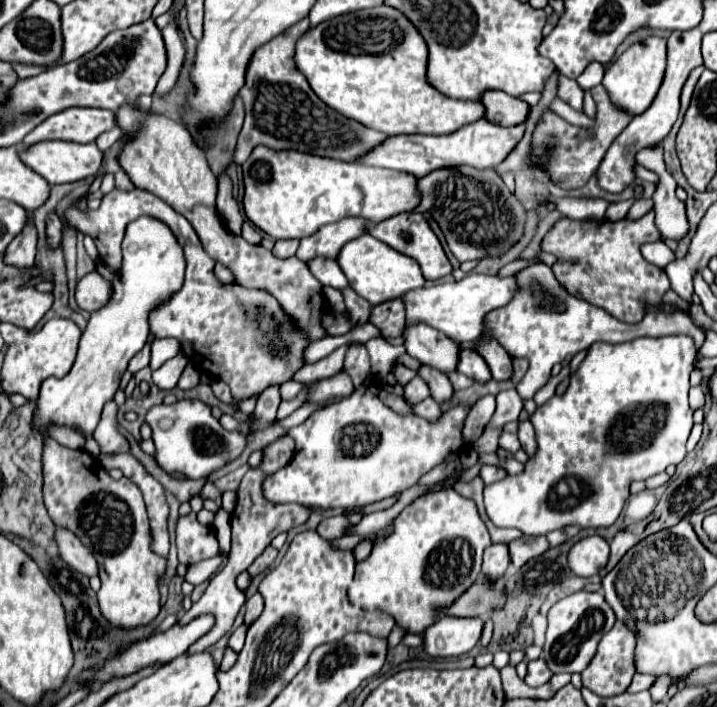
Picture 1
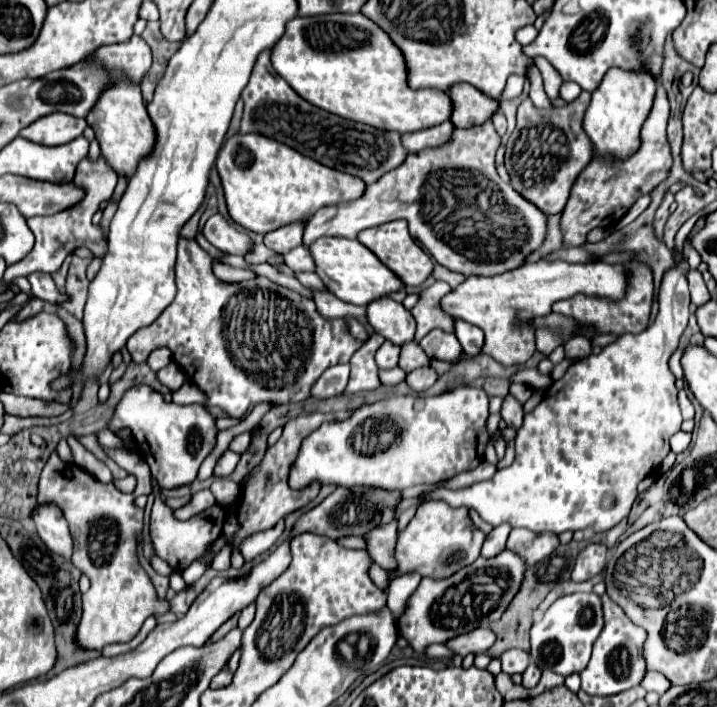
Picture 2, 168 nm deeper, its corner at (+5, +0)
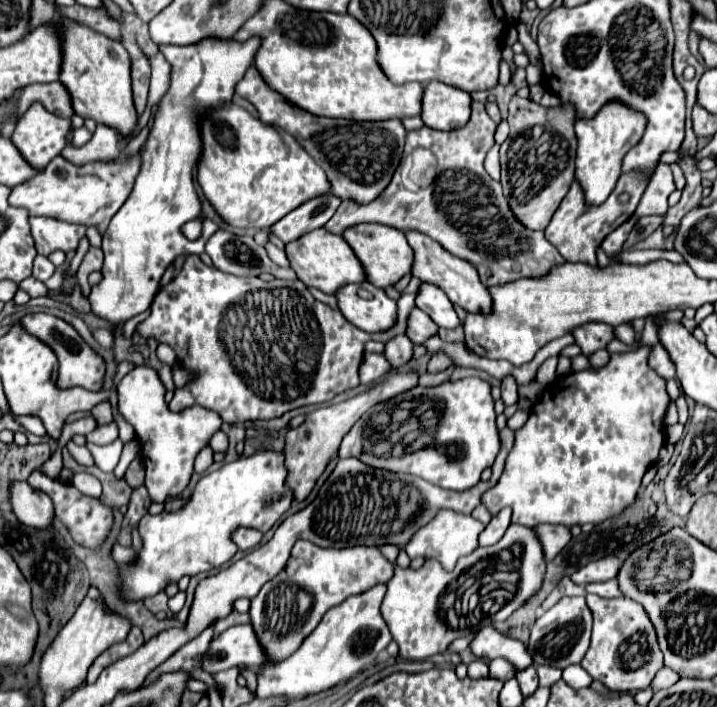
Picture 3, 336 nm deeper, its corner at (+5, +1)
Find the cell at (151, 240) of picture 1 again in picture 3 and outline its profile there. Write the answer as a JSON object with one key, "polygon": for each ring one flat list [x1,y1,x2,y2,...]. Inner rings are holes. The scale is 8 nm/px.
{"polygon":[[258,38,246,42,202,40,200,44,190,46,158,46,164,58,172,64,172,82,160,102,160,110,148,134,142,152,142,170,136,178,134,190,110,220,110,226,102,238,104,278,98,286,92,286,92,292,88,296,92,312,102,320,120,324,150,308,158,292,158,282,172,260,184,252,189,255,203,253,206,242,219,229,214,221,203,217,200,200,192,182,192,172,202,150,198,114,204,114,206,110,218,108,222,102,232,100,234,86,252,66,258,46],[199,218,202,218,200,238,195,241,186,240,180,232,180,226,188,220]]}

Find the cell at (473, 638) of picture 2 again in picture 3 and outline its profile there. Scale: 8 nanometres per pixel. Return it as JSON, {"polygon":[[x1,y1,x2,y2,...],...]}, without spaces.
{"polygon":[[492,626,482,628,474,638,474,642,470,644,470,648,482,660,494,660,494,658,508,660,516,672,532,666,532,656,528,654,526,646,510,636,500,634]]}

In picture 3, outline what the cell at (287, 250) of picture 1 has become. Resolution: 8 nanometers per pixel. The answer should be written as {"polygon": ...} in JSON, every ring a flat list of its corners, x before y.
{"polygon":[[330,192,316,196,314,200,306,200,306,204,300,204,292,212,288,212,270,230,282,242,292,242,310,230,322,228,334,216,340,202,342,200]]}

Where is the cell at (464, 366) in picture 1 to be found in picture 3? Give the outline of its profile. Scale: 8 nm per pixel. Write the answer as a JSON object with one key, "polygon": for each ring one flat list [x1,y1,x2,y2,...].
{"polygon":[[414,308,414,312,410,312,408,326,406,326,406,336,412,340,412,344,422,344,428,336,432,336,436,332,438,332,438,326,430,320,430,316,426,316,418,308]]}

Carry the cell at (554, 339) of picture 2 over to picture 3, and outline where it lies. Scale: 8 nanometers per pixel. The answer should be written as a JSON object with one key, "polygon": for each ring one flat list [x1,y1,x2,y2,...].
{"polygon":[[584,324,572,330,572,336,576,338,576,344,582,348,584,356,594,354,596,350,602,350,608,346,610,340,614,340,614,328,610,324]]}

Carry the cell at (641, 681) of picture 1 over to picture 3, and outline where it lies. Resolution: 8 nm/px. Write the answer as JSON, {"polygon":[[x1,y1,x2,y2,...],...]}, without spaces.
{"polygon":[[662,668,662,670,658,672,658,676,654,678,654,682,652,682,652,688,654,688,654,690,670,688,670,686,672,686,672,684,676,684,678,680,680,680,678,672,674,672,672,668]]}

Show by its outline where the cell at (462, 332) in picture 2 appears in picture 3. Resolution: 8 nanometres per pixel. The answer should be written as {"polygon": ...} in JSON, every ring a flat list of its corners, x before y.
{"polygon":[[420,284,416,294,416,308,422,308,440,328,456,328,460,324,454,306,436,284]]}

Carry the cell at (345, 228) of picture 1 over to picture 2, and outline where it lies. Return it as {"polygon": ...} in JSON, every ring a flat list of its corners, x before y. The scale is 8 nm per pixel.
{"polygon":[[492,121,470,129,456,129,448,145,426,149,418,155,408,155,400,167,368,185,366,193,358,201,328,205,326,209,320,209,306,223,304,245,308,247,320,237,356,239,362,229,376,227,394,219,406,219,410,225,410,235,428,249,436,263,450,271,460,271,464,275,500,275,520,267,526,255,542,245,546,235,546,217,536,205,530,205,526,197,522,197,500,179,494,167,494,155,498,147,500,137,496,135]]}

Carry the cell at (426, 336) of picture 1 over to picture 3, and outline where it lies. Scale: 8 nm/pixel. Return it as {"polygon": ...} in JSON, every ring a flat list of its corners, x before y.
{"polygon":[[368,282,344,284,334,296,342,316,364,332,380,332,396,322,396,302]]}

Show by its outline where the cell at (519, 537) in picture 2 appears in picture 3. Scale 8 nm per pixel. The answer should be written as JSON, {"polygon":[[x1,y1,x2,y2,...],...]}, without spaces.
{"polygon":[[540,524,534,528,540,536,540,542,544,546,544,554,546,560,554,560,554,556,558,556,558,552,570,542,572,534,570,528,566,526,552,526,552,524]]}

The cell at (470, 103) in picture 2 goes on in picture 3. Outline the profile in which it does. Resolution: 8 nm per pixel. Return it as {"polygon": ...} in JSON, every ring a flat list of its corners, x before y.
{"polygon":[[430,82,424,86,420,118,434,130,462,128,470,120,470,94,442,82]]}

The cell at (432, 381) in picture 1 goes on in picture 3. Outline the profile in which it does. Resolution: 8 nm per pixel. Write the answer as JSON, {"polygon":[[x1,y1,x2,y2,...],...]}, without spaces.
{"polygon":[[402,334,394,336,384,344,384,356,392,364,392,368,400,368,412,360,412,342]]}

